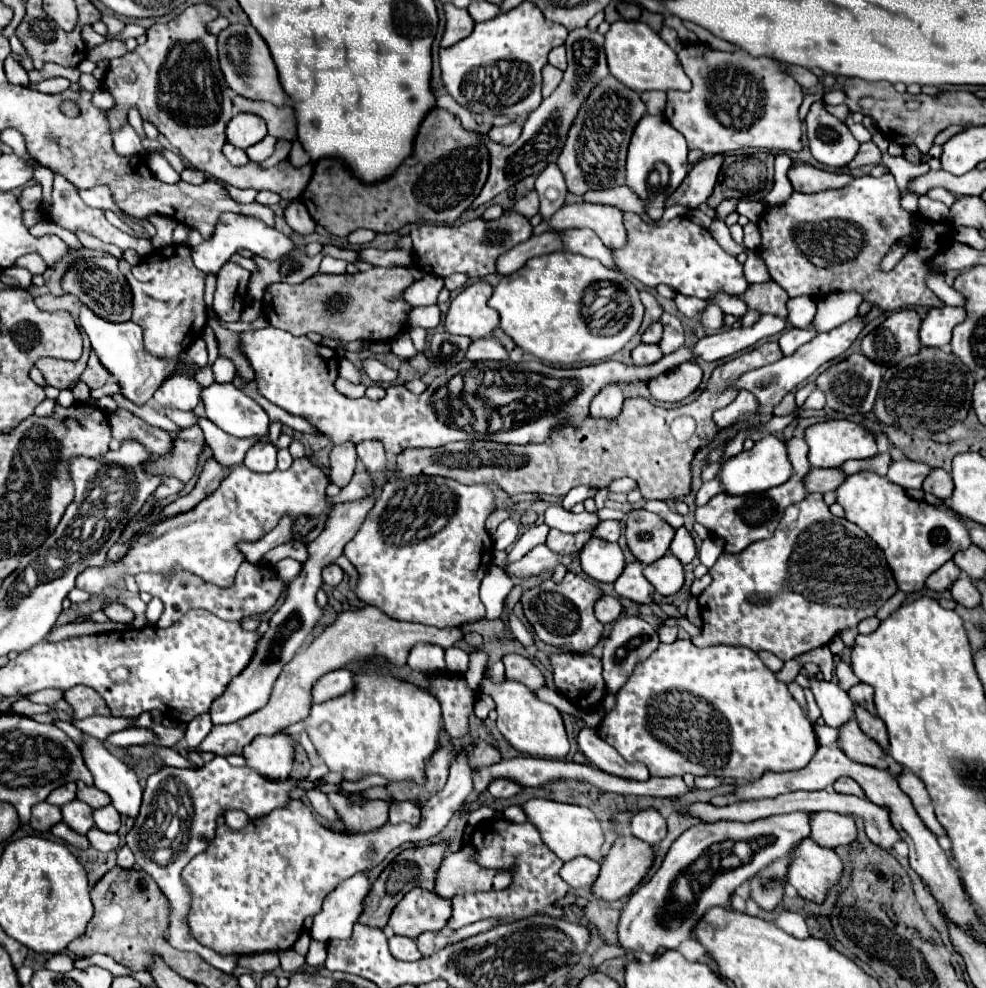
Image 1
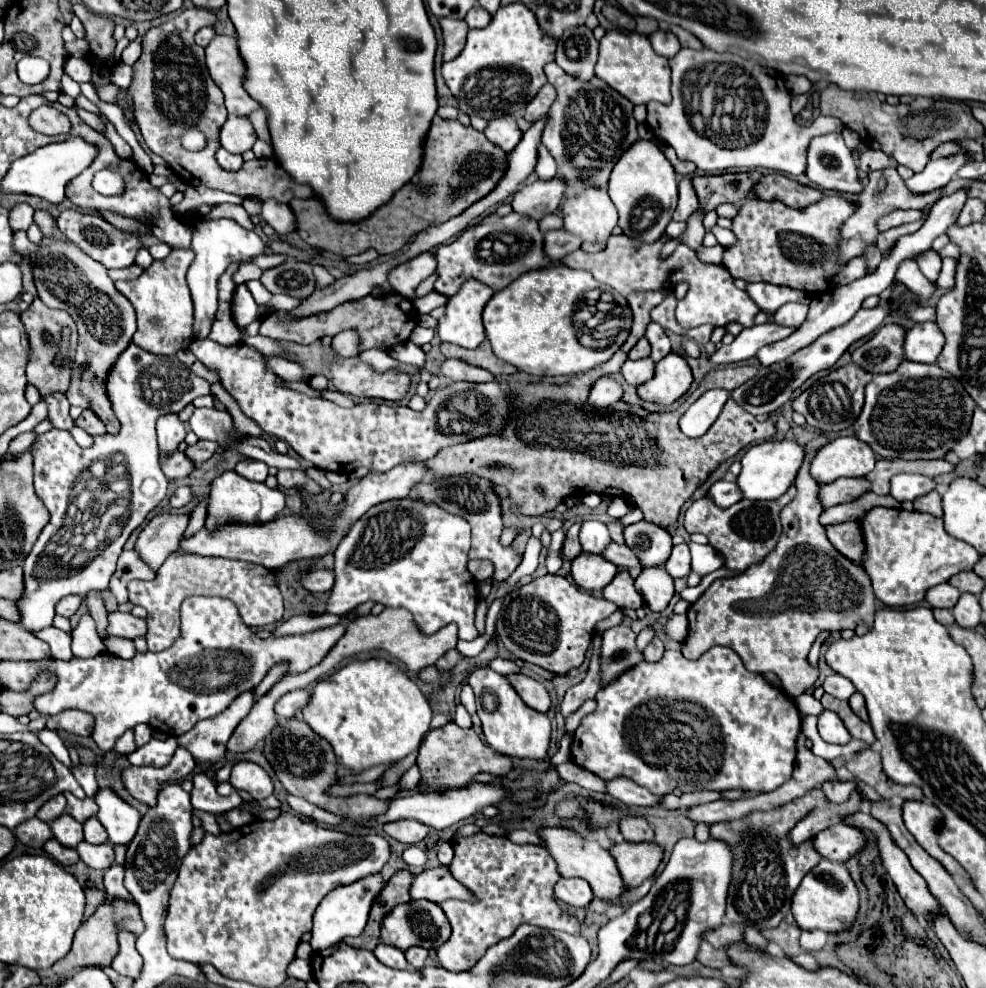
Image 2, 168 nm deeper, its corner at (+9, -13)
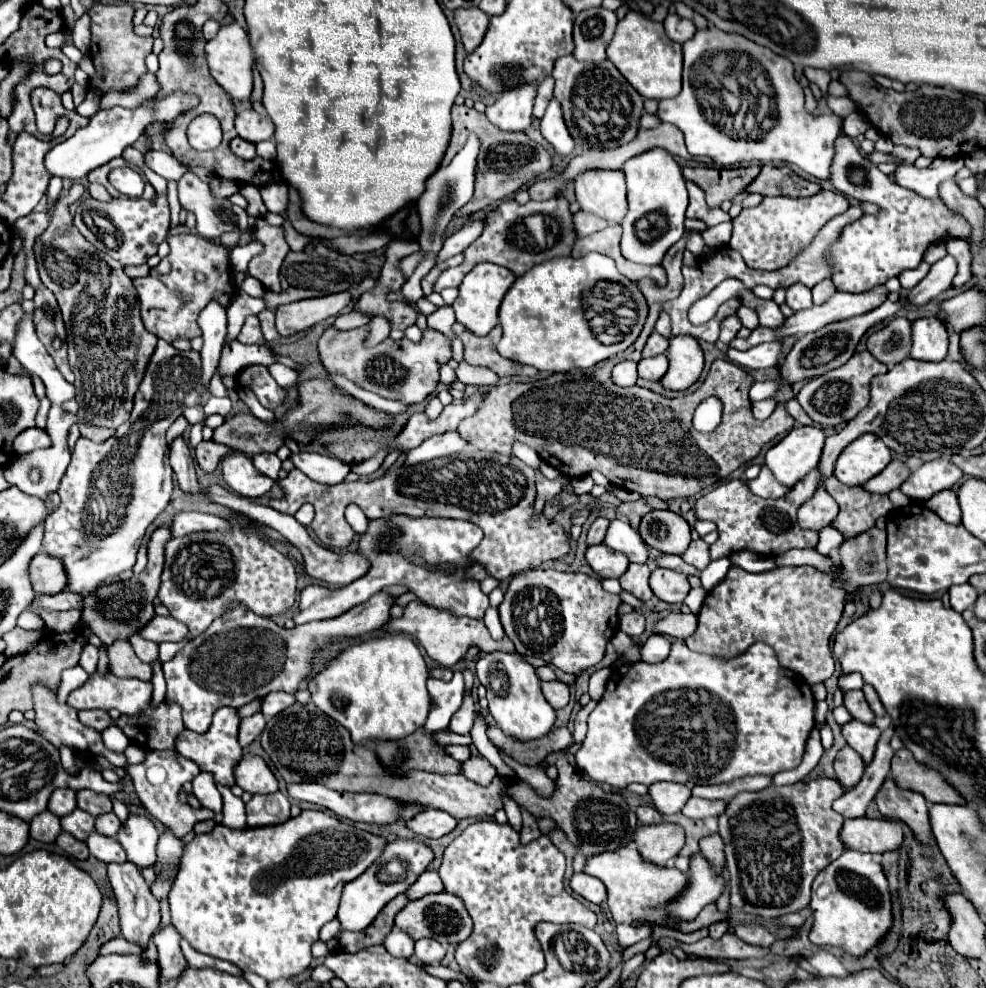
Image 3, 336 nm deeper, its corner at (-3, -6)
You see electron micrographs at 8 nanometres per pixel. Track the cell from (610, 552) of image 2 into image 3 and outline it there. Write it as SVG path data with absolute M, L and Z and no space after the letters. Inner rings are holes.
M664 555L662 559L656 561L660 567L666 567L666 569L672 569L672 571L678 571L678 573L684 573L684 575L696 575L700 577L700 569L684 563L684 559L680 555Z

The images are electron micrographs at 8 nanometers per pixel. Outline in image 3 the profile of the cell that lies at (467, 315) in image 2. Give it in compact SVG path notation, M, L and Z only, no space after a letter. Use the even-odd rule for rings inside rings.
M478 263L460 283L460 295L452 303L452 309L456 313L456 321L466 325L476 335L488 335L492 327L498 325L498 307L502 303L502 297L514 283L516 275L508 271L506 267L500 267L496 263Z

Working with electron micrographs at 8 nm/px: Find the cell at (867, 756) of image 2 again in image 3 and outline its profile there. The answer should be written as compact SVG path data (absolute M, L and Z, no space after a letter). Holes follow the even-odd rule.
M900 749L894 755L890 775L900 787L922 793L930 803L964 803L964 799L956 795L956 789L938 771L932 771L932 767L924 767L924 763L916 763L914 755L908 749Z

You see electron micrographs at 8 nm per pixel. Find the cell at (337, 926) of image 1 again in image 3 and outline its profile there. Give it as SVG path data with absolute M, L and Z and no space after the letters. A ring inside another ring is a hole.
M396 839L386 845L384 853L364 875L358 879L350 881L342 889L342 899L340 899L340 909L338 909L338 919L340 919L340 929L342 931L362 931L366 929L374 917L380 913L380 909L394 899L396 895L404 893L420 875L426 871L426 867L434 861L434 851L426 841L420 839Z

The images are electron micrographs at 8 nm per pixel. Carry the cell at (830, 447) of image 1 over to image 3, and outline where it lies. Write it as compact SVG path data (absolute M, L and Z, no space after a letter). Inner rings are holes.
M866 433L852 441L838 457L834 475L848 487L860 487L892 461L892 451L880 437Z

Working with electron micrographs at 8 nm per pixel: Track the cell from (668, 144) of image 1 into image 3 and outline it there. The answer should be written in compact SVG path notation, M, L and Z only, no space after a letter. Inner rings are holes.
M664 149L646 151L624 163L628 183L628 213L622 221L622 255L632 263L660 265L666 251L684 235L684 213L688 207L688 191L682 171L674 157ZM646 219L650 229L638 229L636 223Z

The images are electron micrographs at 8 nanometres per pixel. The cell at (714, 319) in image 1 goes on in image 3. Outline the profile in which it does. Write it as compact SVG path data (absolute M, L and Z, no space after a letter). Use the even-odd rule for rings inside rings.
M736 315L726 317L726 319L720 323L720 341L722 341L722 343L730 343L740 329L742 329L742 323L740 323L740 319L738 319Z

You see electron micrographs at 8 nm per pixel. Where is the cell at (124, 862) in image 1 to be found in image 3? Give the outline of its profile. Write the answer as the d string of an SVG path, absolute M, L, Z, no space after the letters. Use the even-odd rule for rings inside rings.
M110 863L108 865L108 879L114 891L114 897L118 901L118 909L120 909L120 925L122 925L122 935L128 941L136 941L140 945L148 945L150 935L158 929L160 925L160 905L156 901L156 897L150 893L144 877L140 875L138 867L134 867L132 863Z

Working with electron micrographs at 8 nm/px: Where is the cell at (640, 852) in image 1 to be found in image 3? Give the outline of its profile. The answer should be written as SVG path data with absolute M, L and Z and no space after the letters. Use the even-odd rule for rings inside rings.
M672 823L638 825L634 843L642 857L656 865L666 865L668 859L676 857L684 847L684 829Z

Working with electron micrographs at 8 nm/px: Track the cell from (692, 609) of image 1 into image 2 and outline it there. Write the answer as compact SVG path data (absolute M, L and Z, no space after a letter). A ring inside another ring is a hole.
M654 638L654 640L646 646L646 650L644 650L644 660L656 662L656 660L662 658L662 654L664 654L664 644L662 644L660 638Z

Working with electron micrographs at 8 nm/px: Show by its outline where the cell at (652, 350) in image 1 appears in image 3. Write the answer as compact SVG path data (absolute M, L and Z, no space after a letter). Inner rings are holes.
M656 355L656 357L648 357L648 359L642 359L638 363L638 375L642 379L650 379L650 381L658 381L664 377L668 369L668 359L666 355Z

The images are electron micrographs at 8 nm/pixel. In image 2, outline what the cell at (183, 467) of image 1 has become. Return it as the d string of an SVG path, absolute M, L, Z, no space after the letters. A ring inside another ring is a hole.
M200 440L196 442L194 446L188 446L186 448L186 456L188 460L194 464L194 466L202 466L204 462L208 462L212 458L212 454L218 450L218 444L216 442L210 442L210 440Z

